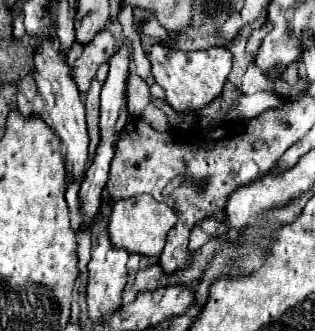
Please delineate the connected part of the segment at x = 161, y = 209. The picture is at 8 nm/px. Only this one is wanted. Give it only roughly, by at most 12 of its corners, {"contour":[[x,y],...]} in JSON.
{"contour":[[150,196],[116,200],[114,248],[160,256],[176,212]]}

